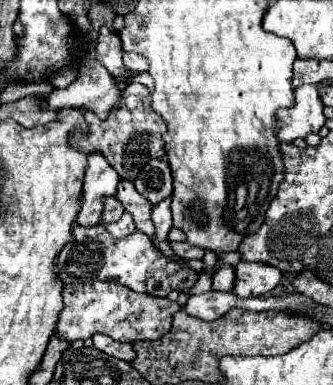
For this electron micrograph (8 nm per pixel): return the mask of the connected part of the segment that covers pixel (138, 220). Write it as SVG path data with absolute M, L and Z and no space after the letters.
M119 182L117 186L117 200L123 204L123 208L133 216L135 224L137 224L137 230L145 232L149 238L155 236L155 228L153 228L153 222L151 222L151 204L149 200L145 200L133 186L133 182Z

